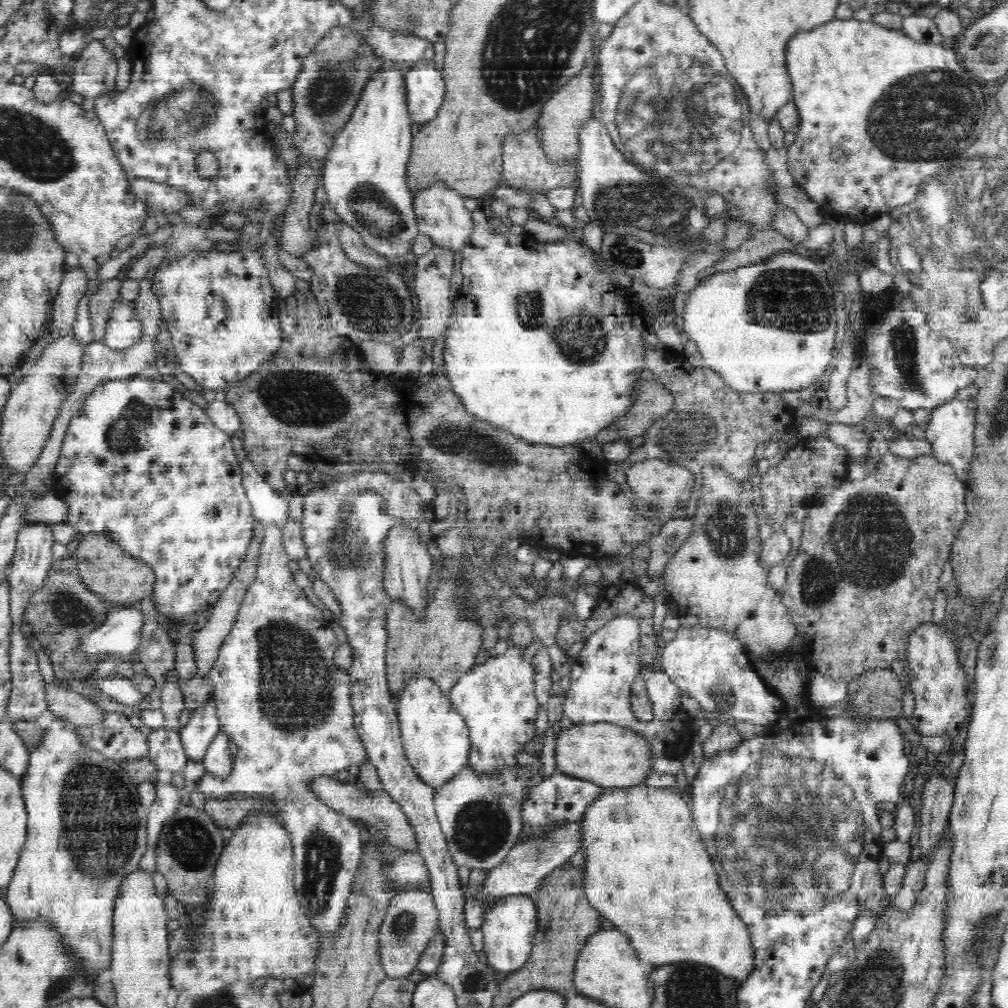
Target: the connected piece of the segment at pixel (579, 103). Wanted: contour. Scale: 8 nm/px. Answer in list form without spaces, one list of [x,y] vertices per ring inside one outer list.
[[[590,54],[580,72],[576,76],[572,76],[564,86],[553,94],[552,98],[546,102],[539,116],[539,126],[543,130],[543,142],[546,152],[555,160],[560,160],[564,156],[574,156],[579,154],[581,130],[584,123],[595,118],[594,112],[599,104],[599,91],[596,90],[598,82],[596,76],[598,75],[599,64],[597,54]]]

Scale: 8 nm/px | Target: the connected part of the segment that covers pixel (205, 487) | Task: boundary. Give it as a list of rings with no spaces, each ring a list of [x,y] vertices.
[[[126,378],[106,382],[96,386],[84,396],[84,402],[80,404],[80,410],[72,415],[66,428],[66,435],[58,453],[54,468],[54,481],[51,491],[64,501],[66,505],[66,518],[81,535],[98,533],[108,537],[113,543],[120,545],[122,549],[152,568],[155,582],[150,591],[156,616],[163,622],[176,622],[192,613],[208,611],[220,598],[224,590],[228,589],[234,574],[246,556],[248,545],[252,540],[252,528],[255,518],[252,505],[247,497],[243,485],[243,472],[241,464],[234,453],[231,442],[232,435],[224,432],[213,420],[205,408],[200,408],[197,402],[187,398],[186,394],[162,380],[150,378]]]

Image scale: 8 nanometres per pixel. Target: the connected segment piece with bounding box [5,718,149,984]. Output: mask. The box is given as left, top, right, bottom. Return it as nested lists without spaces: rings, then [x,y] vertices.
[[[55,718],[53,723],[45,730],[42,744],[31,752],[29,769],[25,776],[26,778],[22,782],[24,784],[24,800],[26,800],[26,808],[28,808],[27,840],[17,861],[12,878],[6,887],[5,899],[14,916],[16,926],[28,926],[28,924],[33,924],[34,926],[34,924],[39,924],[39,926],[45,926],[45,928],[54,931],[62,951],[72,961],[72,971],[76,971],[84,981],[92,984],[92,982],[96,982],[96,978],[100,974],[104,974],[106,970],[111,969],[113,940],[115,937],[113,926],[115,904],[119,899],[123,880],[139,869],[138,864],[140,864],[142,856],[148,849],[147,822],[149,808],[144,807],[144,804],[140,803],[138,785],[132,783],[123,765],[106,760],[100,751],[86,748],[80,741],[80,737],[74,733],[72,725],[64,722],[62,719]]]

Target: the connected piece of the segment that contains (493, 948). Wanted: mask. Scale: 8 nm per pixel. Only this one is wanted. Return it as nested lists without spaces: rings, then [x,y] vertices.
[[[514,895],[501,897],[492,904],[484,923],[483,951],[481,957],[496,972],[515,973],[526,964],[532,948],[532,940],[537,932],[536,905],[532,895]]]

